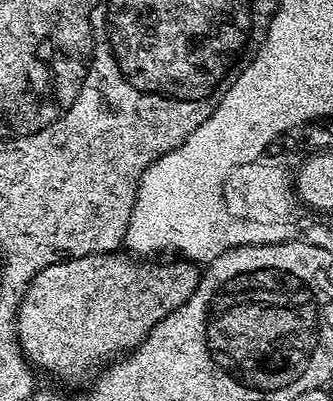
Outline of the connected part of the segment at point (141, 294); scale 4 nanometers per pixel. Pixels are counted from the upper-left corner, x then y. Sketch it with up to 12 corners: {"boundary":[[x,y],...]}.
{"boundary":[[118,250],[39,270],[17,311],[34,369],[132,352],[202,269]]}

